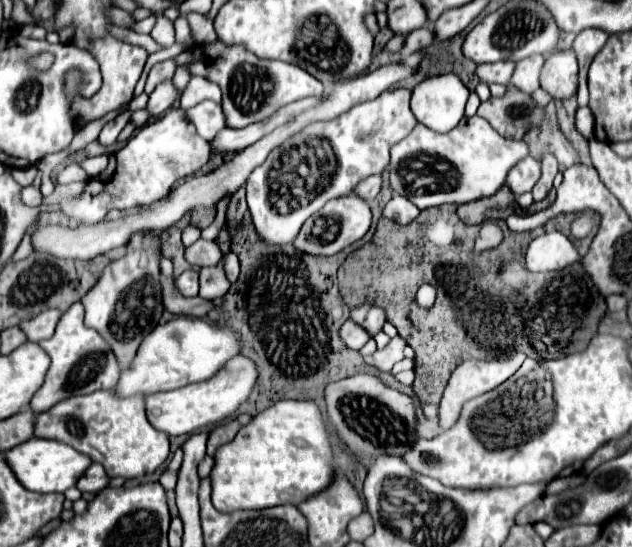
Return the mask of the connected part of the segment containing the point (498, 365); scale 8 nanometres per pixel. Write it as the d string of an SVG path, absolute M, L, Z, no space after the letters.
M504 352L498 358L494 356L492 360L466 360L466 362L462 362L452 372L450 382L446 384L444 396L440 400L440 428L442 430L452 428L460 418L464 402L468 402L468 400L472 400L472 398L476 398L480 394L486 394L486 392L494 390L496 386L500 386L502 382L506 382L522 366L524 360L526 360L526 354L522 354L522 352Z

